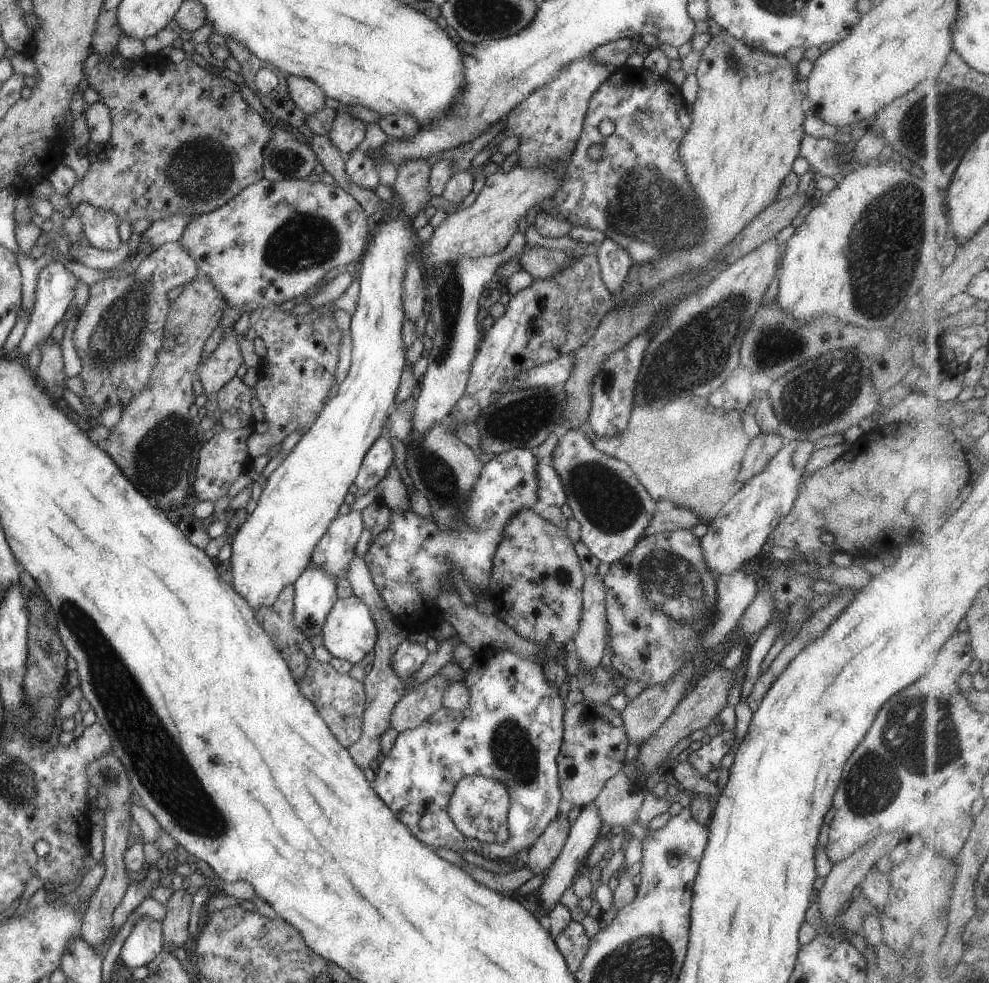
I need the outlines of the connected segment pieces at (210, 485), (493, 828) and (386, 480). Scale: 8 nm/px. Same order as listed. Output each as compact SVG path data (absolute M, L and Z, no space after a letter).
M252 426L236 430L224 429L220 433L215 433L201 447L198 454L196 480L194 480L194 492L198 500L210 500L214 503L228 493L230 486L236 482L238 476L251 461L246 449L246 442L252 432L254 432Z
M484 775L465 776L456 783L447 807L456 828L470 839L491 844L505 843L511 837L507 823L511 800L509 790L502 781Z
M392 463L378 482L379 498L391 512L406 512L411 508L408 489L402 482L398 468Z

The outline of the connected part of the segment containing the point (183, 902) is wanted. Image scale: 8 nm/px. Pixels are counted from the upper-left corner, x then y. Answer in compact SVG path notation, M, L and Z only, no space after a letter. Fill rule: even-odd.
M183 888L174 891L168 899L169 901L165 904L167 915L163 921L163 943L187 948L190 942L187 930L192 895Z

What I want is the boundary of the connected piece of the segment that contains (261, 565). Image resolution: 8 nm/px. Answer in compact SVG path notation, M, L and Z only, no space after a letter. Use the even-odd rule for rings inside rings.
M400 213L390 215L373 224L372 239L366 247L360 268L360 292L357 309L351 316L350 332L353 342L351 366L345 380L318 415L312 428L305 432L287 458L267 478L257 506L248 515L237 533L229 538L232 546L230 561L234 577L233 588L255 610L274 604L283 588L292 585L305 571L315 544L322 538L329 524L335 520L338 509L344 503L348 488L355 482L360 465L368 449L385 429L387 418L399 387L402 369L405 367L405 346L401 337L405 321L402 287L409 261L415 260L420 241L410 220Z

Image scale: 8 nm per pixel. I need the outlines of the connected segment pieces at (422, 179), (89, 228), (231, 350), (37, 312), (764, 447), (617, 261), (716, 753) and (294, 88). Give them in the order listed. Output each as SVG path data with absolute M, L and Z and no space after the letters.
M424 159L402 162L397 166L397 177L392 187L406 204L404 211L413 219L420 210L425 210L431 199L429 196L430 164Z
M80 203L76 210L81 216L83 234L90 244L101 251L113 251L122 244L118 235L118 225L121 220L113 212Z
M234 333L224 336L211 356L199 366L199 376L207 395L218 392L236 377L236 370L243 363L240 342Z
M49 262L39 273L37 285L35 288L34 310L30 313L30 324L17 346L20 350L20 356L26 359L30 351L45 339L51 336L52 329L62 320L69 306L74 303L74 290L78 278L74 276L68 268L65 268L60 262Z
M761 432L758 438L750 441L735 479L744 484L756 476L782 448L783 442L784 438L778 432L774 434Z
M608 238L599 246L596 255L601 268L602 280L615 297L621 292L630 267L634 263L632 257L625 248Z
M723 731L712 737L710 742L702 745L700 749L692 751L687 761L706 777L711 770L720 768L720 761L732 749L735 738L734 731Z
M292 74L287 75L286 79L291 99L306 116L326 108L324 102L327 96L316 82Z

